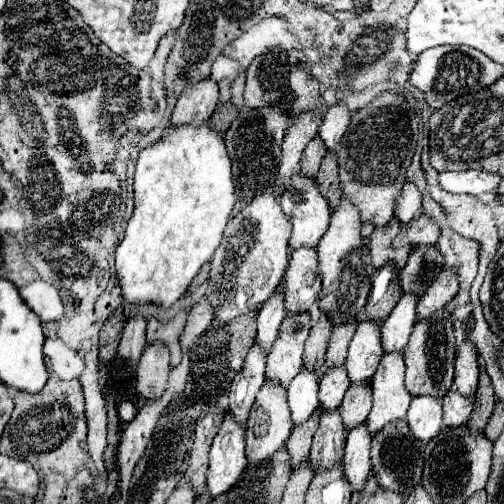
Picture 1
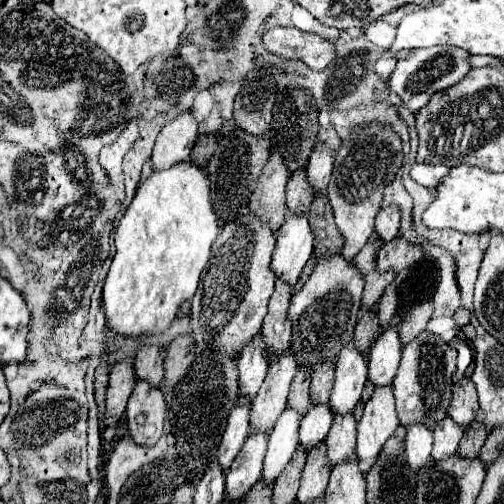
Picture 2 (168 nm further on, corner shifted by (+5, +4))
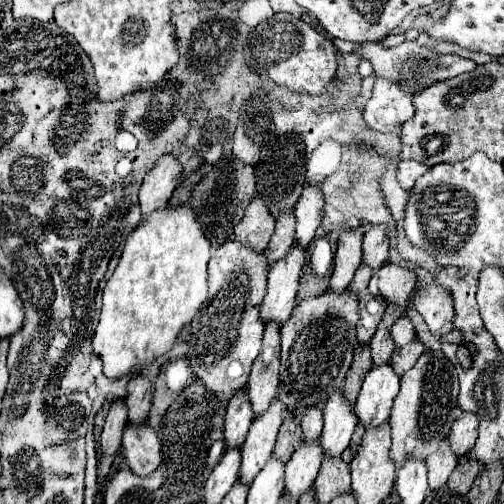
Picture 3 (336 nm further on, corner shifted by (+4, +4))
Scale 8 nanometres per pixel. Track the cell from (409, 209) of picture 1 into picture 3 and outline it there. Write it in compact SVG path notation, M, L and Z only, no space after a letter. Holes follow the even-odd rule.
M374 225L362 241L362 263L370 269L380 269L388 261L386 225Z

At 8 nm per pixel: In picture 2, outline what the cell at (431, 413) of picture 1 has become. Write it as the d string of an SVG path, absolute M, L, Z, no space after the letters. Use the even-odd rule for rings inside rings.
M407 425L405 435L405 451L407 451L407 465L411 469L419 469L431 457L431 437L433 433L425 425Z

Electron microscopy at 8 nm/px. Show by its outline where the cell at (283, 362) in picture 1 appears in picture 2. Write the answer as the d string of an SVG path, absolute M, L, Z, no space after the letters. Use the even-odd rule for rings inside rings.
M287 349L283 357L275 357L275 361L269 363L267 377L251 405L251 429L261 429L267 433L273 429L277 417L287 407L289 383L295 373L297 365L291 349Z

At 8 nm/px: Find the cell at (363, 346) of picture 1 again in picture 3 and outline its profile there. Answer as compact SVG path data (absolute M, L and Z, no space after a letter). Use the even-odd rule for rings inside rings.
M342 389L332 393L324 407L324 431L320 437L324 457L340 457L350 443L350 437L356 429L354 409L346 405Z

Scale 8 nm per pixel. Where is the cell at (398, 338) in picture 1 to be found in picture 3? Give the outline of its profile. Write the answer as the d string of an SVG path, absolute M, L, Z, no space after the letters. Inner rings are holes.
M392 365L372 367L368 377L362 383L354 413L358 423L366 429L380 427L388 421L392 403L400 391L400 377L394 373Z

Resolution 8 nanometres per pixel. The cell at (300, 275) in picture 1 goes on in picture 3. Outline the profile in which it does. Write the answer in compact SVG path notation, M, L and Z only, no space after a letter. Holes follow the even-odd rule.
M274 323L266 325L262 349L252 363L248 381L248 399L252 405L252 419L260 417L272 403L278 389L278 367L280 367L280 333Z

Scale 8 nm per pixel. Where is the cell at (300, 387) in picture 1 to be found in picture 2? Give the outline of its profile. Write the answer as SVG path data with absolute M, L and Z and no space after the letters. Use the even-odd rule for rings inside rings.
M287 407L275 423L275 429L269 435L269 447L263 465L263 479L267 483L273 483L291 461L291 455L299 445L299 421L299 413Z

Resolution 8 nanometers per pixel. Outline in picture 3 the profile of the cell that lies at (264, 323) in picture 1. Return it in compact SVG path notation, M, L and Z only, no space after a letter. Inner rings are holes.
M244 389L236 397L232 397L232 401L228 401L228 407L226 407L226 417L224 417L226 449L242 447L242 443L246 441L250 423L252 423L252 409L250 409L250 401L248 401L248 393Z

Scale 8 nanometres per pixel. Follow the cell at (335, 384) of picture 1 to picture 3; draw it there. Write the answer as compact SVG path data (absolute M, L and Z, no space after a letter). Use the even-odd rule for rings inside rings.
M320 443L316 445L300 445L296 453L286 463L286 479L284 479L284 493L298 501L306 491L314 487L314 479L318 475L322 461Z

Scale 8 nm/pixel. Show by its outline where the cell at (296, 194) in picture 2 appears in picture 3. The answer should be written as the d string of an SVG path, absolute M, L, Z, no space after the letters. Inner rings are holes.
M292 211L280 213L280 217L276 219L276 231L266 249L266 261L270 267L276 265L276 261L280 261L280 257L284 257L284 253L288 253L288 249L292 247L294 227L296 227L294 213Z

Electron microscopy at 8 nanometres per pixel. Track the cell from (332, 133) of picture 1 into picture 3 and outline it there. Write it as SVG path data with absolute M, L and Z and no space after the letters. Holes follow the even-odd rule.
M306 187L294 207L296 215L294 245L304 249L304 253L308 253L308 247L316 237L316 229L322 223L322 207L324 207L324 197L318 187Z

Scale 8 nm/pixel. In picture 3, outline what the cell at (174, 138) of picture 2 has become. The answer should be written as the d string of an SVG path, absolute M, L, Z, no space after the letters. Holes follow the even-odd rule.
M160 157L156 167L144 177L144 183L140 187L140 209L142 209L142 219L146 219L150 213L156 209L162 209L168 199L172 197L172 191L178 185L182 173L182 165L178 163L176 157Z

